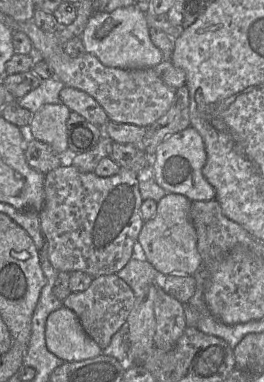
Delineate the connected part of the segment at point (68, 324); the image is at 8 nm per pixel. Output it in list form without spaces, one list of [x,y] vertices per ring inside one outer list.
[[[62,306],[49,314],[45,327],[47,349],[64,362],[97,357],[102,349],[83,330],[77,315]]]

